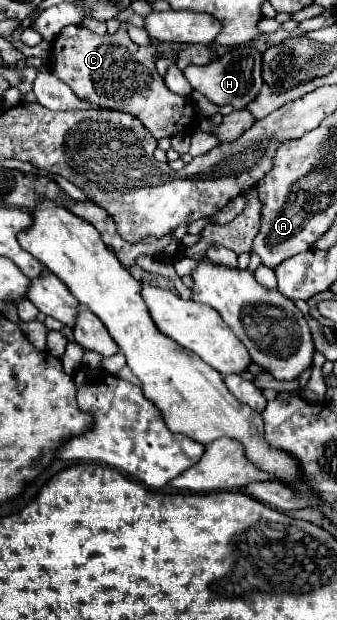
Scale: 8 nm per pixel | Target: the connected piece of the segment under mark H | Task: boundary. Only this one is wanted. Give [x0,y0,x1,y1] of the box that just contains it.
[185,45,263,109]

